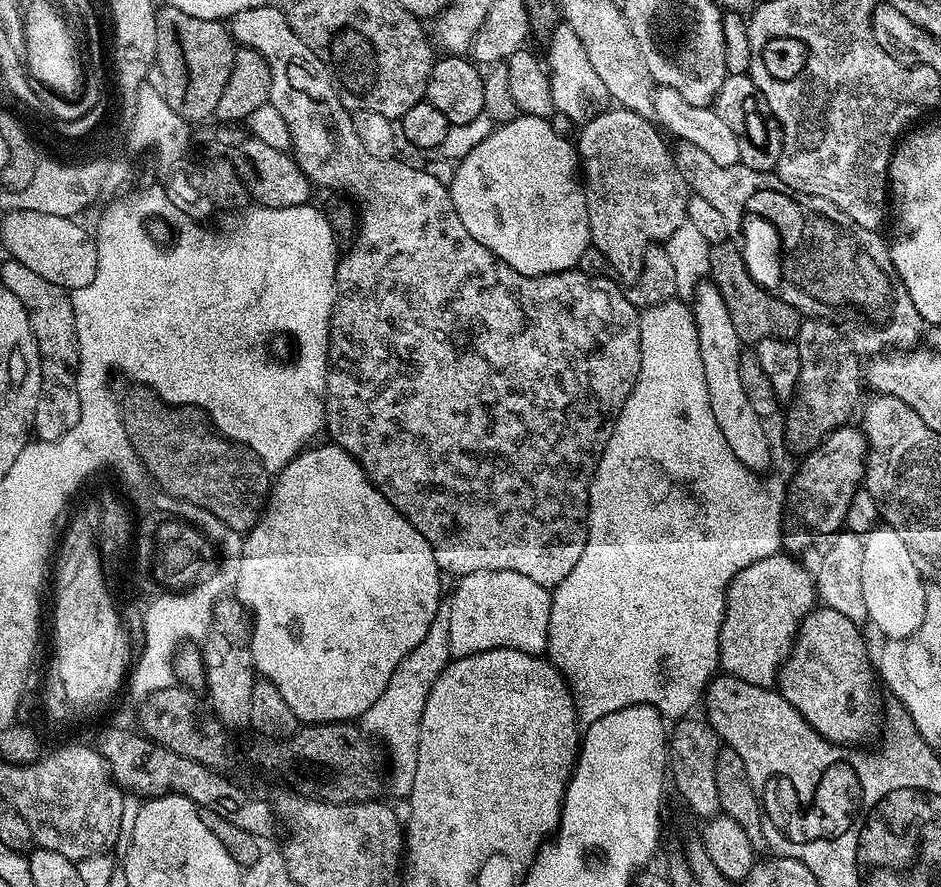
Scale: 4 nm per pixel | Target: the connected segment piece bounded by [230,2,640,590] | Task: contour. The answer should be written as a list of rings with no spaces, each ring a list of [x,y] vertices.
[[[266,2],[262,6],[250,10],[238,10],[238,14],[230,17],[230,31],[232,39],[237,45],[255,48],[256,51],[262,54],[262,58],[268,60],[270,66],[270,94],[268,98],[274,106],[274,110],[278,110],[278,114],[282,114],[282,118],[286,120],[286,126],[290,129],[290,142],[292,143],[290,155],[298,162],[302,174],[306,174],[306,178],[312,181],[317,189],[333,188],[336,192],[345,192],[346,195],[353,196],[356,199],[358,231],[356,239],[351,241],[349,248],[352,249],[345,256],[343,253],[339,257],[336,266],[336,301],[332,307],[330,330],[328,331],[328,377],[326,378],[326,394],[324,395],[324,428],[326,432],[332,435],[329,436],[331,443],[350,453],[362,466],[362,470],[368,476],[368,481],[406,517],[410,522],[410,526],[414,526],[414,530],[418,530],[418,534],[422,534],[422,538],[426,538],[426,542],[430,542],[430,546],[434,550],[434,562],[438,562],[441,573],[448,575],[449,572],[452,578],[459,578],[466,574],[474,574],[474,570],[514,570],[518,574],[526,574],[526,578],[538,582],[538,586],[549,590],[556,588],[558,582],[562,582],[562,578],[566,578],[566,574],[570,574],[570,570],[574,570],[578,558],[582,558],[582,550],[586,546],[586,538],[588,537],[588,491],[592,485],[600,455],[604,453],[612,437],[618,414],[622,410],[630,390],[634,390],[634,382],[640,373],[640,312],[629,302],[625,289],[615,279],[612,279],[612,281],[607,280],[604,276],[588,277],[586,273],[580,272],[581,270],[555,272],[545,276],[518,274],[518,270],[506,266],[506,262],[502,262],[490,250],[486,250],[486,246],[482,246],[482,242],[478,242],[478,238],[473,238],[470,235],[470,230],[466,230],[466,226],[462,226],[462,218],[458,218],[458,210],[454,210],[449,185],[438,182],[438,178],[433,178],[431,174],[426,174],[423,166],[415,168],[412,164],[403,164],[400,158],[379,160],[374,158],[374,154],[367,153],[366,146],[362,146],[362,138],[358,138],[356,133],[356,122],[353,113],[342,106],[337,85],[334,83],[326,65],[312,53],[310,46],[306,46],[301,42],[298,34],[294,34],[294,30],[286,22],[286,18],[279,7],[272,5],[271,8],[271,3]]]

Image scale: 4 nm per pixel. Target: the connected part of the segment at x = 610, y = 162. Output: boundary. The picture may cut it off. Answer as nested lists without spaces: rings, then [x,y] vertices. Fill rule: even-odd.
[[[612,106],[609,112],[600,112],[593,120],[592,118],[593,116],[583,121],[582,127],[584,127],[584,129],[580,132],[580,140],[578,139],[578,155],[582,165],[582,183],[584,185],[584,193],[586,194],[586,210],[590,218],[590,234],[592,235],[591,247],[597,248],[601,257],[606,261],[606,264],[608,260],[609,266],[617,272],[615,275],[619,277],[625,285],[630,286],[640,277],[640,271],[644,265],[644,255],[648,247],[652,244],[664,244],[670,238],[670,234],[674,234],[674,230],[678,230],[678,226],[682,226],[687,221],[690,189],[688,183],[684,180],[684,175],[676,168],[674,152],[670,144],[668,148],[667,142],[669,143],[669,141],[665,139],[661,129],[657,127],[649,117],[639,116],[619,106]]]

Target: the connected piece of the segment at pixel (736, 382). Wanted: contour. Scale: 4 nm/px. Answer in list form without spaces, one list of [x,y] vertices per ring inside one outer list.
[[[711,282],[698,285],[694,299],[696,301],[691,301],[690,307],[692,317],[696,319],[698,350],[702,354],[710,410],[734,458],[738,458],[753,472],[763,473],[763,468],[772,460],[772,444],[768,441],[767,430],[764,429],[765,421],[758,414],[758,410],[750,406],[750,398],[746,398],[746,389],[742,387],[742,378],[738,374],[742,351],[740,335],[738,330],[734,330],[734,322],[730,322],[730,310],[726,310],[726,302],[722,302],[722,294],[718,294],[718,285]]]

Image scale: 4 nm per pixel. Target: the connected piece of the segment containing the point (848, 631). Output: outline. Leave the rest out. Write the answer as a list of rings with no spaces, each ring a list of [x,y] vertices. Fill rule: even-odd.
[[[817,606],[812,609],[811,614],[800,624],[800,632],[796,635],[796,641],[792,644],[792,652],[785,658],[784,665],[780,667],[778,677],[778,691],[782,698],[786,698],[786,702],[790,702],[790,706],[794,706],[794,710],[798,710],[798,714],[802,714],[802,718],[808,725],[817,732],[822,738],[826,738],[831,744],[843,744],[845,746],[864,746],[872,735],[879,733],[882,728],[882,703],[880,704],[880,696],[876,693],[876,684],[878,688],[878,676],[874,671],[874,664],[868,661],[868,648],[864,645],[864,636],[861,625],[850,622],[850,618],[838,614],[838,610],[830,610],[823,606]]]

